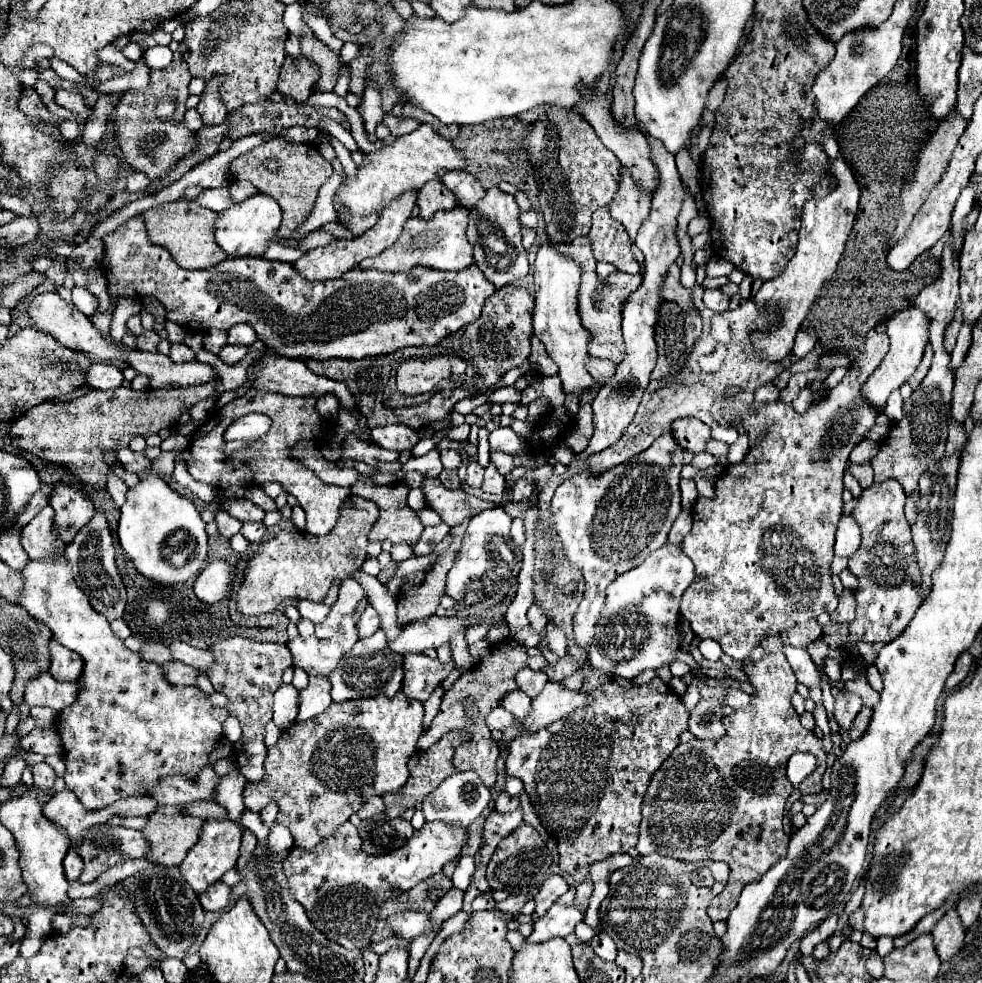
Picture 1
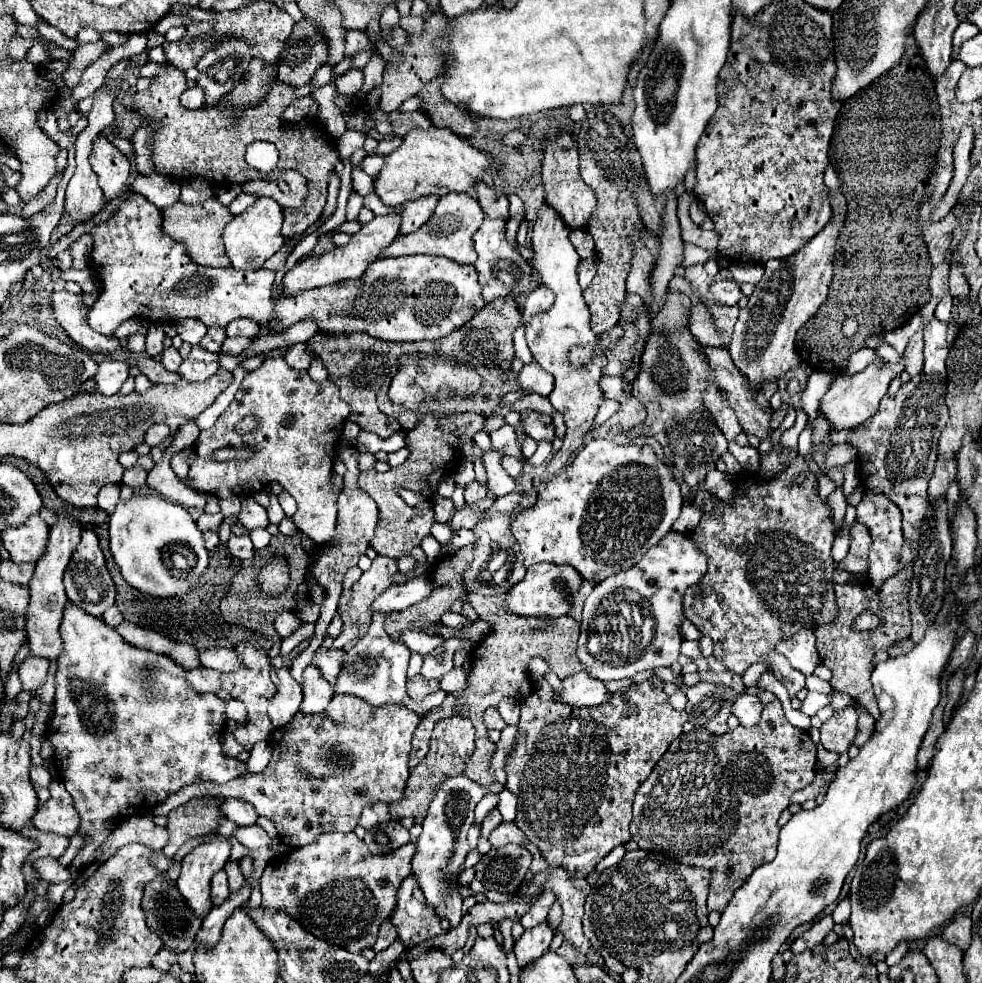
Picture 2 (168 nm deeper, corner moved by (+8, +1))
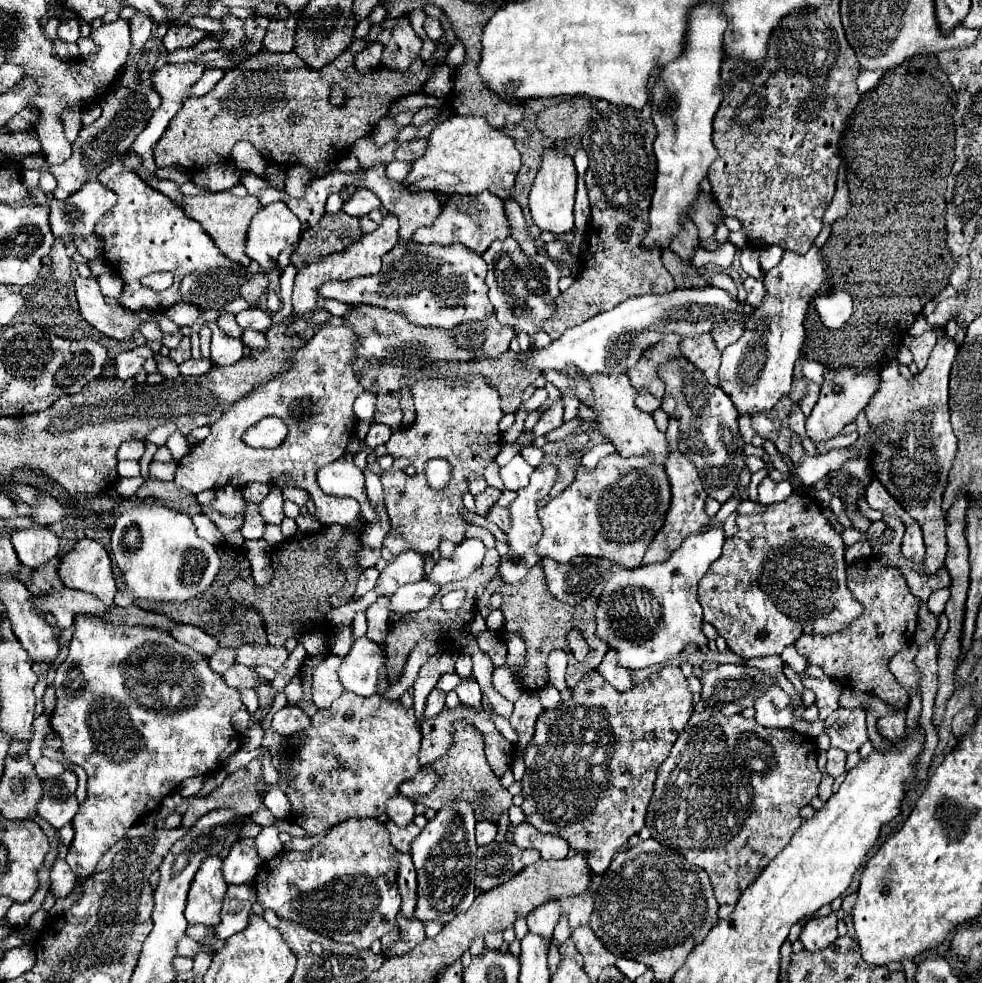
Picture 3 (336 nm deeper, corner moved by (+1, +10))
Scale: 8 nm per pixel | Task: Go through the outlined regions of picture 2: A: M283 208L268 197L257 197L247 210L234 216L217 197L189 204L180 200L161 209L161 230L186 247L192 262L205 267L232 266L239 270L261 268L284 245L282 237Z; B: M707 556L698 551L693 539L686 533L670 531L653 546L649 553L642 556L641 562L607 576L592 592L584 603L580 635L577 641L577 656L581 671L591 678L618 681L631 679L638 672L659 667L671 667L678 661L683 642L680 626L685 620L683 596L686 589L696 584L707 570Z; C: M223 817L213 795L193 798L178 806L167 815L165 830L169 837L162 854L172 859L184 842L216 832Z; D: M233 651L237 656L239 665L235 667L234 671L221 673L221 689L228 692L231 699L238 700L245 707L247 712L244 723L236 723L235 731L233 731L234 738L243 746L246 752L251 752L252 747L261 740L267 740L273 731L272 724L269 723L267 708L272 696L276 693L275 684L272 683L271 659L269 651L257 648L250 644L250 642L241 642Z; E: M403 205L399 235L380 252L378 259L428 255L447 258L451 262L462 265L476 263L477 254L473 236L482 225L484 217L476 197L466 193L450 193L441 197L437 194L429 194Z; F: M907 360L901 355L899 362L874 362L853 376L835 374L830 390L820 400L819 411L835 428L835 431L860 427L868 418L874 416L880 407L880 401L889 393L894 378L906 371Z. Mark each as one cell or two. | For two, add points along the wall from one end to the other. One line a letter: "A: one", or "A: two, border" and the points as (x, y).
A: two, border (234, 217), (223, 227), (221, 232), (224, 251), (231, 265)
B: one
C: one
D: one
E: two, border (439, 197), (433, 211), (423, 223), (415, 230), (399, 235)
F: one

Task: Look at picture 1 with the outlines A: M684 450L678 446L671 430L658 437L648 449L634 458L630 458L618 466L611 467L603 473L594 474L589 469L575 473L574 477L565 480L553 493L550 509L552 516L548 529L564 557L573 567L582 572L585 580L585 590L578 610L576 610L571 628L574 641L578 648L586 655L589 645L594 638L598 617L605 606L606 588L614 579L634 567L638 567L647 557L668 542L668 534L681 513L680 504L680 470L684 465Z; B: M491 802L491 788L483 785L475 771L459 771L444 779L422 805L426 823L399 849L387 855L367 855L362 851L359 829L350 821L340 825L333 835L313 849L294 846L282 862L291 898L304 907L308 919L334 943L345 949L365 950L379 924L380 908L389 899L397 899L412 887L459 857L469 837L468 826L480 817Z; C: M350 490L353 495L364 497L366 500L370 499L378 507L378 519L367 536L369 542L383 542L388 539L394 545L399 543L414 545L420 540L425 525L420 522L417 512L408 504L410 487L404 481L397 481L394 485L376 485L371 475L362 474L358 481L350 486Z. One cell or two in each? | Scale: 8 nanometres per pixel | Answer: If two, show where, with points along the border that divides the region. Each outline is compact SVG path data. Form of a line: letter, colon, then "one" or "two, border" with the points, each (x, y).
A: one
B: two, border (426, 822), (440, 821), (467, 828)
C: one

